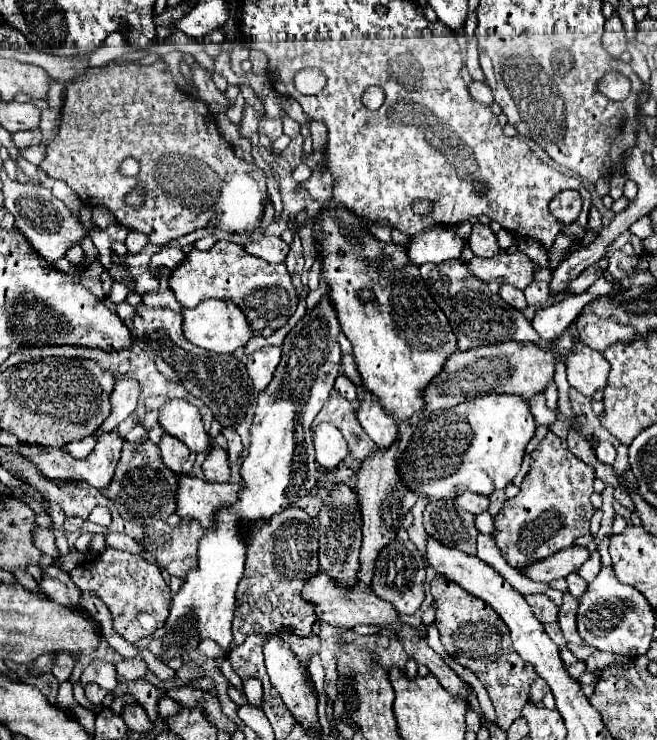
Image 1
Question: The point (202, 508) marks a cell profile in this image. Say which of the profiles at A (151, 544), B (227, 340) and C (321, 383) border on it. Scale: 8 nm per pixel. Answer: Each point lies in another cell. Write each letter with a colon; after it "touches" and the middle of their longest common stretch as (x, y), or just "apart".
A: touches (199, 523)
B: apart
C: touches (219, 506)

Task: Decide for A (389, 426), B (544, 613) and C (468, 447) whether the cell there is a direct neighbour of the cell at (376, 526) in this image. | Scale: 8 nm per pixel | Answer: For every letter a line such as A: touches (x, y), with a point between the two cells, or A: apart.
A: touches (394, 439)
B: apart
C: touches (398, 471)

